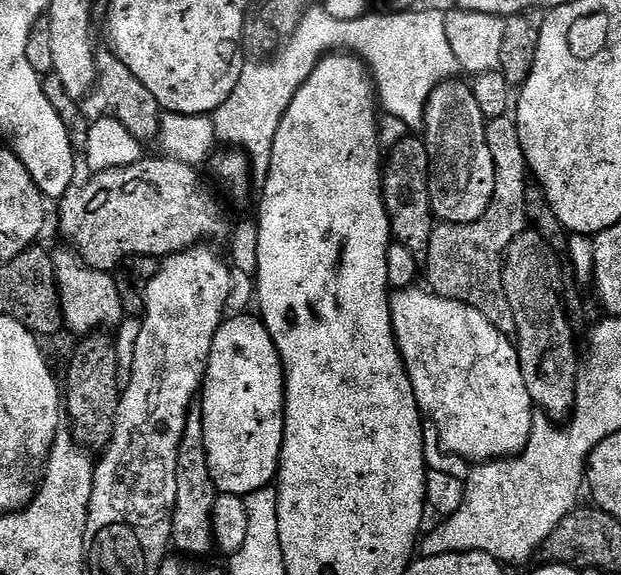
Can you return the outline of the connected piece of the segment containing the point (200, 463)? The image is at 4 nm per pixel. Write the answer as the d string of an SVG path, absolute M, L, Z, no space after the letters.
M191 409L184 436L180 440L176 460L176 508L172 516L173 549L182 556L198 556L215 549L213 530L213 506L216 497L214 481L208 468L208 456L204 448L204 424L201 409Z

